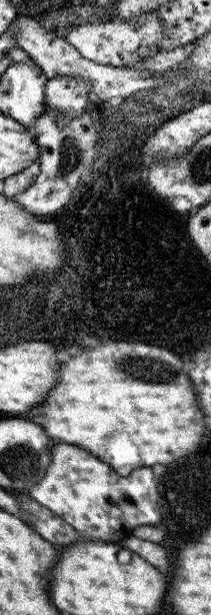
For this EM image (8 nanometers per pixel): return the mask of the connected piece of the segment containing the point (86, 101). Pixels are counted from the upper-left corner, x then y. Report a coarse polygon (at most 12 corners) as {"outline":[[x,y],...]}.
{"outline":[[58,77],[46,87],[47,108],[78,118],[96,105],[79,77]]}

